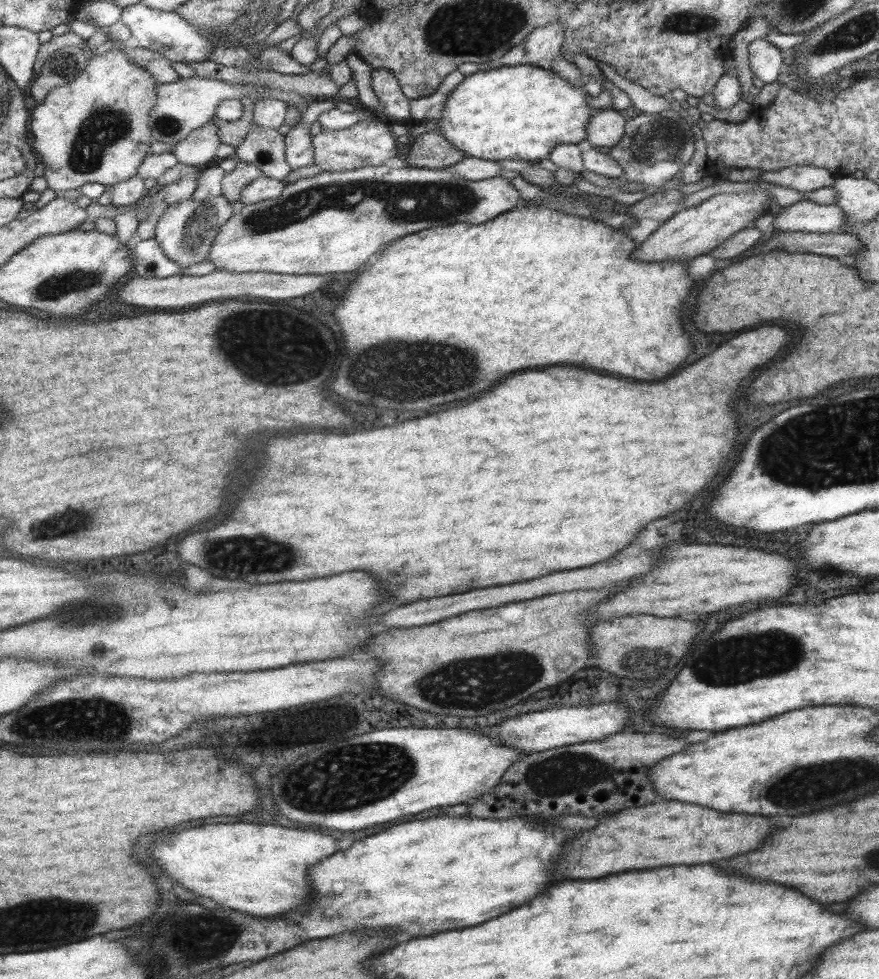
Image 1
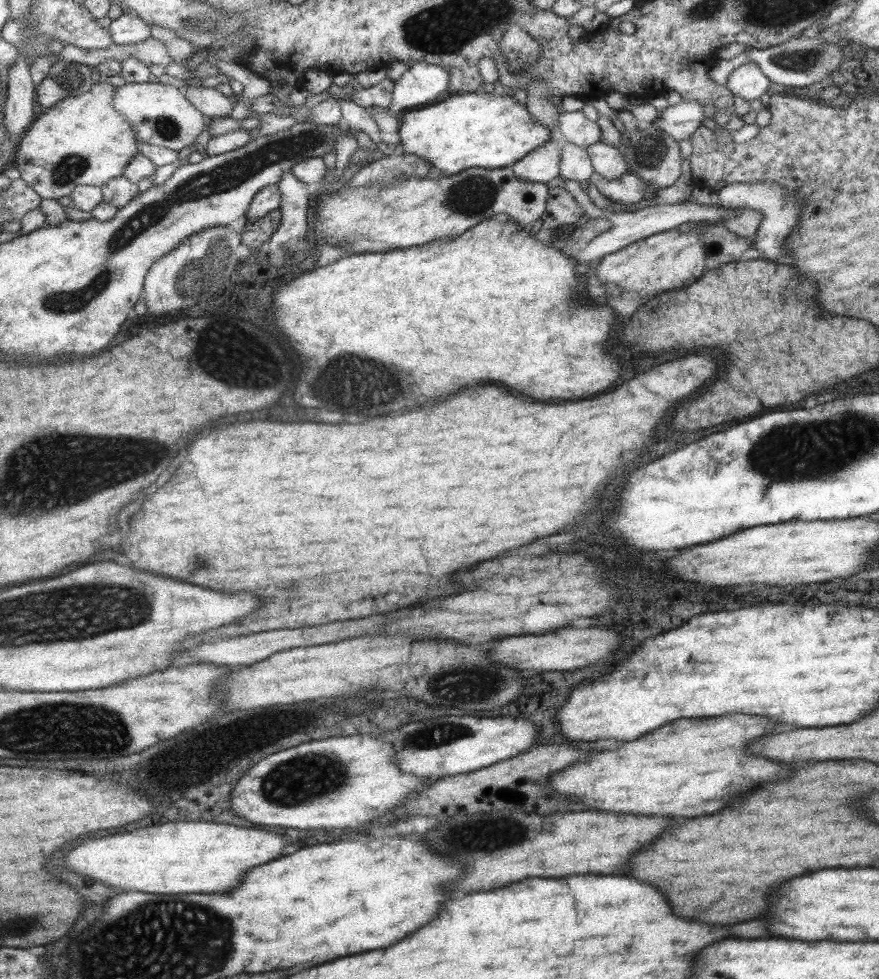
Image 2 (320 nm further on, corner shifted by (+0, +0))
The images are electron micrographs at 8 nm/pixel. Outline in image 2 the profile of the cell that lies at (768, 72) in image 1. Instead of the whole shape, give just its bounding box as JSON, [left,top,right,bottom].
[727,64,770,101]

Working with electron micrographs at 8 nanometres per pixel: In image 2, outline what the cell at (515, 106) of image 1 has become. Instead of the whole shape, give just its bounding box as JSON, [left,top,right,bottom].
[396,89,550,176]

